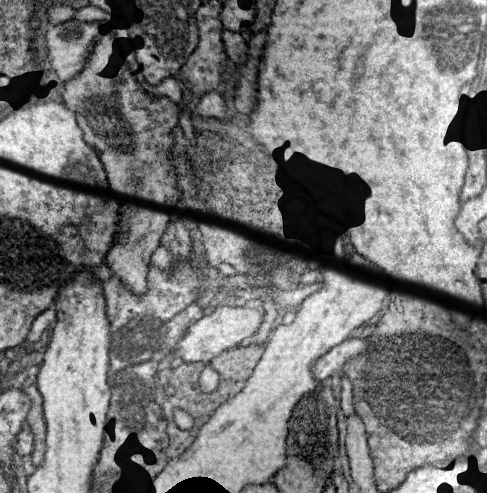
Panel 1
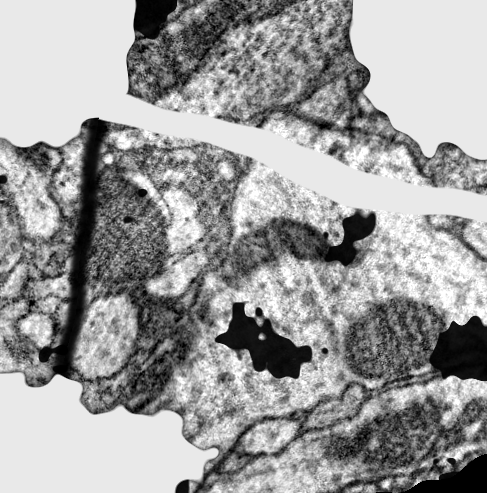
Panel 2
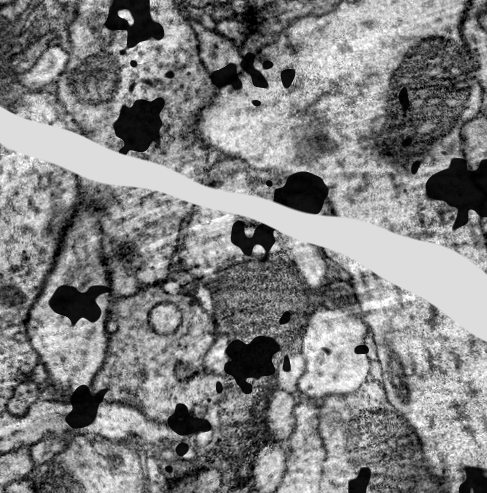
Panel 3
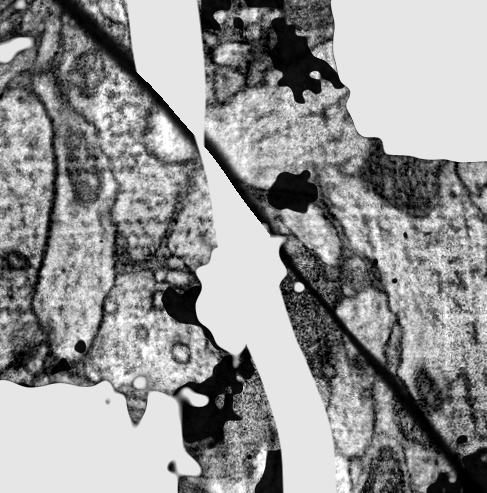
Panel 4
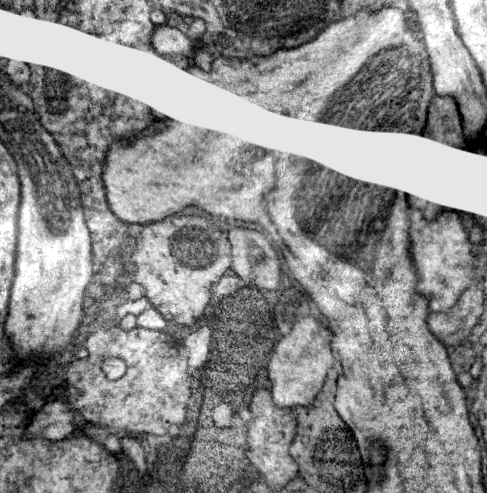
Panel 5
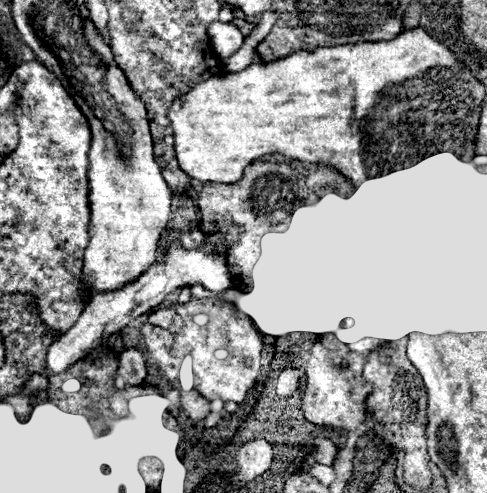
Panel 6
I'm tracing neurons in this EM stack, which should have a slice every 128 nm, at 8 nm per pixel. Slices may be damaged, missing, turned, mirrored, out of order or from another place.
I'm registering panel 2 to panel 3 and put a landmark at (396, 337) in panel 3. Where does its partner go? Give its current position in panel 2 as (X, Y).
(151, 400)

